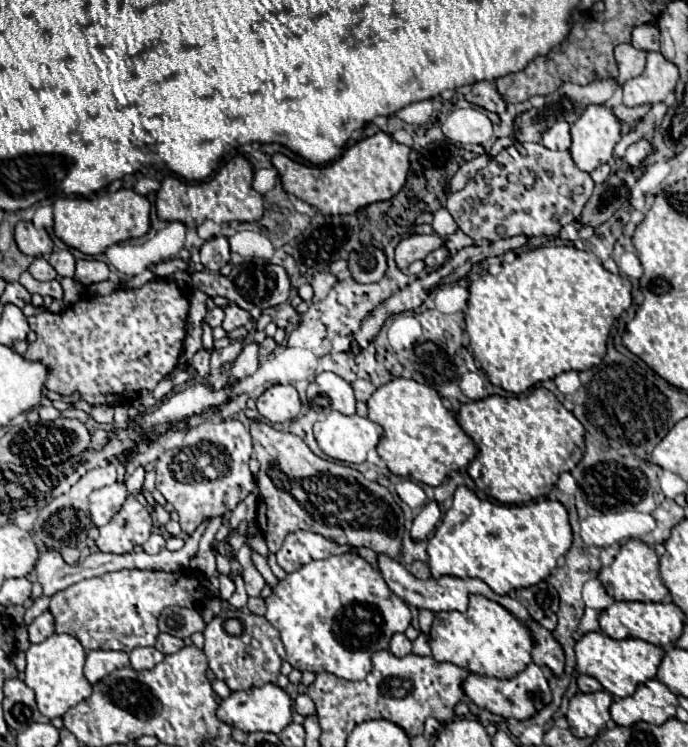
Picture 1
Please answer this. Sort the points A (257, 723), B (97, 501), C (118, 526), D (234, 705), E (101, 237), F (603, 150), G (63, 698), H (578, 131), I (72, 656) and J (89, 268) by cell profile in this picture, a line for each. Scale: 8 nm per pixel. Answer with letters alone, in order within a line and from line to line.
A D
B
C
E
F H
G I
J

